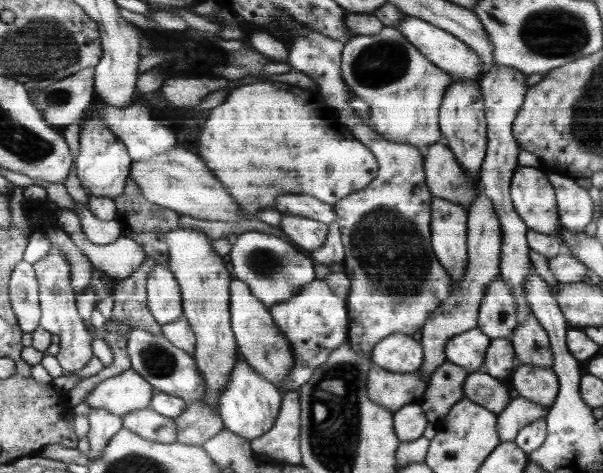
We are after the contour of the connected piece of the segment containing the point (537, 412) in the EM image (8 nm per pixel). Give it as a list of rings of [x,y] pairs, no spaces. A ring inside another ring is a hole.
[[[525,397],[510,399],[509,405],[505,407],[502,414],[497,415],[498,433],[501,435],[501,442],[511,442],[517,438],[520,430],[526,425],[545,419],[547,408],[537,406],[535,402]]]

